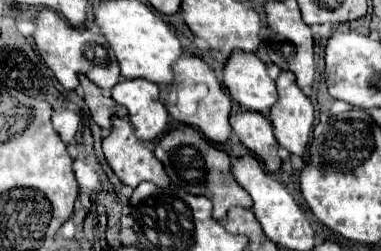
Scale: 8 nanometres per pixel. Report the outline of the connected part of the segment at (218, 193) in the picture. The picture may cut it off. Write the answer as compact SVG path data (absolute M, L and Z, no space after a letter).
M184 125L164 133L164 137L156 143L154 155L162 161L168 177L176 181L184 191L192 195L206 195L212 201L212 215L216 221L224 221L226 211L234 205L246 209L252 207L252 199L248 197L248 193L230 175L230 157L222 149L206 141L196 129Z

